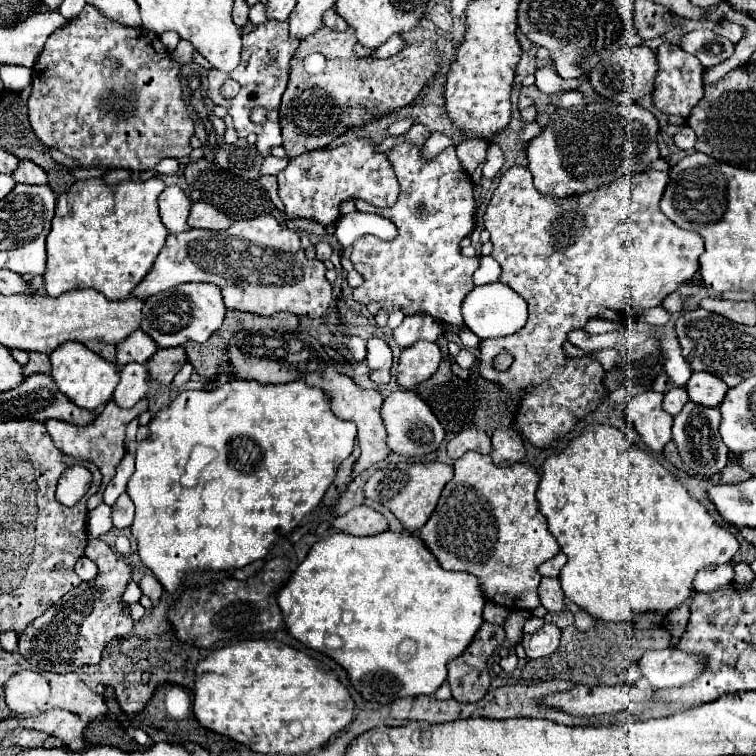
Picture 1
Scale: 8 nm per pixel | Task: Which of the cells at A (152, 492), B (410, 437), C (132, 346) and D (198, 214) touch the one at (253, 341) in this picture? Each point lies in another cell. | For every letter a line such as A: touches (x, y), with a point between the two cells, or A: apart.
A: touches (307, 385)
B: touches (385, 428)
C: apart
D: apart

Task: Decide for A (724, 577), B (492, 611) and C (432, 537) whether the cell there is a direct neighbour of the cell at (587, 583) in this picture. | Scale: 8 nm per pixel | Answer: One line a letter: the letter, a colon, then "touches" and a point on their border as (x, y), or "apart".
A: touches (706, 567)
B: apart
C: touches (544, 515)

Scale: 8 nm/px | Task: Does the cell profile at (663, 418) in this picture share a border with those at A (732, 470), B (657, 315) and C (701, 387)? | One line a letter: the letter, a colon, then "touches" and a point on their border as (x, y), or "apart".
A: apart
B: apart
C: apart

